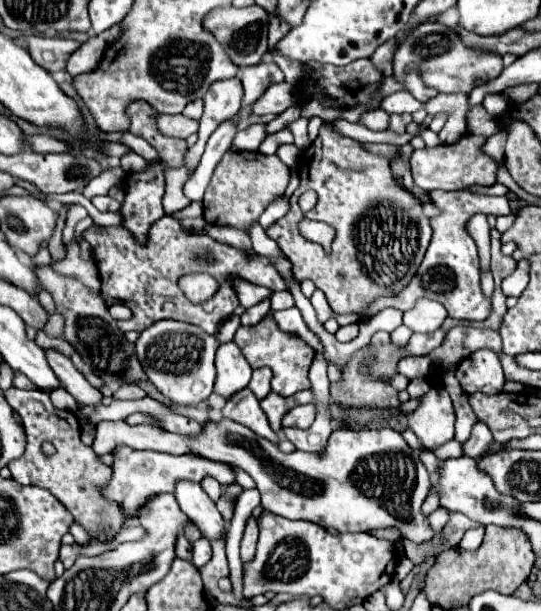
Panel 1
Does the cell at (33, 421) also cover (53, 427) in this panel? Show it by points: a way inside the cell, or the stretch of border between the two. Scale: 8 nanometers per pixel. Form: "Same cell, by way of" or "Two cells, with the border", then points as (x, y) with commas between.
Same cell, by way of (43, 421)

